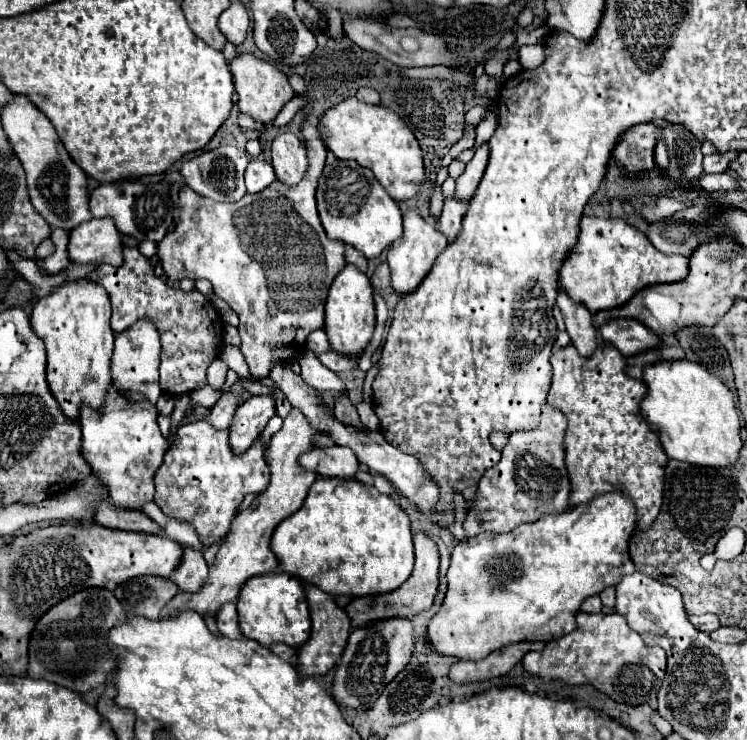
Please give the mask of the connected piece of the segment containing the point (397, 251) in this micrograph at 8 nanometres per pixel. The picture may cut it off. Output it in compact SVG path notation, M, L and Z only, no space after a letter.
M407 208L403 212L403 236L391 244L389 254L387 254L387 262L391 268L391 286L395 288L395 292L399 294L407 294L413 292L421 280L427 276L427 272L431 270L435 258L445 250L447 246L447 238L433 226L429 224L417 208Z

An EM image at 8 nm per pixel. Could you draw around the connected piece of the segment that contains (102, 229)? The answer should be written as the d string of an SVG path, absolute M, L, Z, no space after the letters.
M91 218L71 230L69 260L77 264L123 264L123 242L113 218Z

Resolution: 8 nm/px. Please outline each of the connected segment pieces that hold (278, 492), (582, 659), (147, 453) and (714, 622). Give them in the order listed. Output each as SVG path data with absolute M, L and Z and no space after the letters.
M293 408L293 410L289 412L289 416L283 420L283 428L273 434L273 438L271 438L271 442L269 442L269 446L267 446L267 452L265 452L265 454L267 454L267 464L269 464L269 468L271 468L271 482L269 482L269 486L267 486L263 492L259 492L259 494L255 496L255 500L251 502L251 506L249 506L245 512L239 512L239 514L235 516L235 520L231 522L231 530L229 530L229 534L227 534L227 540L225 540L225 544L219 548L219 552L217 552L217 556L215 556L215 564L209 566L207 584L205 584L197 594L179 592L179 594L167 604L165 614L175 614L177 610L195 610L195 612L199 612L199 614L217 614L217 610L219 610L225 602L237 600L243 584L245 584L251 576L269 574L269 572L275 572L275 570L277 570L279 560L277 560L277 556L271 552L269 542L271 542L271 536L273 536L275 526L277 526L281 520L289 518L291 514L295 514L295 512L301 508L301 504L303 504L303 500L305 500L305 496L307 496L307 492L309 492L309 486L317 480L317 474L315 474L313 470L303 470L303 466L299 464L299 456L305 454L307 450L313 450L313 448L315 448L313 438L315 438L317 434L323 434L323 432L317 432L317 430L307 422L307 418L303 416L303 412L301 412L299 408Z
M577 612L577 628L561 638L553 638L541 652L527 652L523 656L523 668L543 680L561 678L567 684L593 684L615 702L631 706L651 704L655 708L667 668L665 658L665 650L647 646L621 614Z
M109 386L107 398L101 410L93 410L91 406L83 404L79 414L79 424L83 430L83 446L81 454L89 462L93 474L103 478L103 484L109 488L111 500L123 506L143 506L145 502L153 500L155 486L153 476L159 464L163 462L165 452L169 450L167 438L159 432L157 426L157 408L155 404L147 402L145 398L133 400L127 398L123 392Z
M712 613L703 614L703 616L689 616L689 620L701 632L713 632L721 626L719 618L715 618L715 614Z

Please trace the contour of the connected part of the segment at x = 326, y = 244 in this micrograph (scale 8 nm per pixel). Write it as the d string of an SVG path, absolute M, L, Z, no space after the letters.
M309 116L303 122L309 168L303 140L299 140L293 132L281 132L271 142L271 156L273 156L271 164L275 168L277 178L283 182L275 180L263 192L245 194L239 202L215 202L211 198L199 196L189 186L183 186L179 190L179 202L175 204L175 230L169 232L157 244L159 260L169 280L205 278L213 284L215 294L237 312L241 320L239 324L241 352L249 364L249 372L253 378L265 378L277 360L293 360L297 358L297 354L303 354L307 334L311 330L323 328L323 304L327 298L327 290L333 278L345 266L343 258L345 244L339 240L329 240L325 236L315 206L315 188L327 156L325 144L317 132L317 124L319 124L317 116Z

